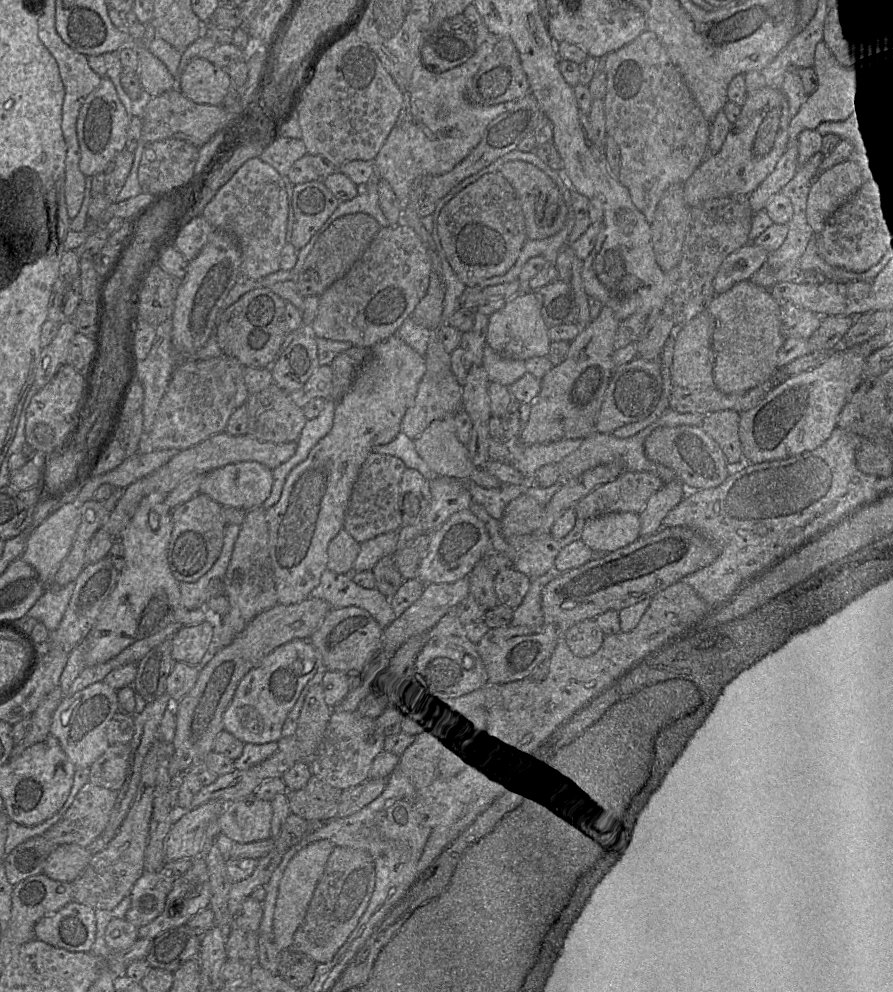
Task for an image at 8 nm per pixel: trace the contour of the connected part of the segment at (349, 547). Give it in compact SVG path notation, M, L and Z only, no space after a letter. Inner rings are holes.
M342 529L328 545L327 570L339 575L348 575L352 572L360 551L360 545Z

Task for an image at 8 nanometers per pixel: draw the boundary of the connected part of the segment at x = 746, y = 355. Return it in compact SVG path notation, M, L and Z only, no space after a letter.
M750 279L736 283L710 302L708 312L715 323L711 341L715 354L713 381L717 389L727 394L742 393L776 374L778 352L786 340L782 334L781 307L769 289Z

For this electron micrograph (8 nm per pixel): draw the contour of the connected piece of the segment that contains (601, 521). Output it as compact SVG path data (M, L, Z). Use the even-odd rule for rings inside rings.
M608 513L583 520L580 541L591 551L611 553L630 545L640 537L636 513Z

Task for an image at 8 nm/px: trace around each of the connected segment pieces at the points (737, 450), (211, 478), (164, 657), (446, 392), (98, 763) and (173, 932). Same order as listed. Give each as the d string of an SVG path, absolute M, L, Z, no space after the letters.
M731 409L719 410L705 415L700 426L718 443L728 463L732 465L743 461L739 420L739 412Z
M244 461L229 464L206 473L200 484L200 493L209 496L222 506L249 511L262 506L270 495L272 485L272 470L259 462Z
M171 638L152 648L138 663L132 683L146 703L166 693L166 680L175 663L171 655Z
M451 370L441 371L439 374L425 372L418 385L415 400L401 420L399 433L403 433L409 439L415 440L432 421L455 413L460 407L461 386Z
M129 744L109 745L91 765L89 781L94 785L118 792L127 777L129 758Z
M186 925L170 928L157 935L145 956L150 968L175 972L187 960L198 955L201 937Z

